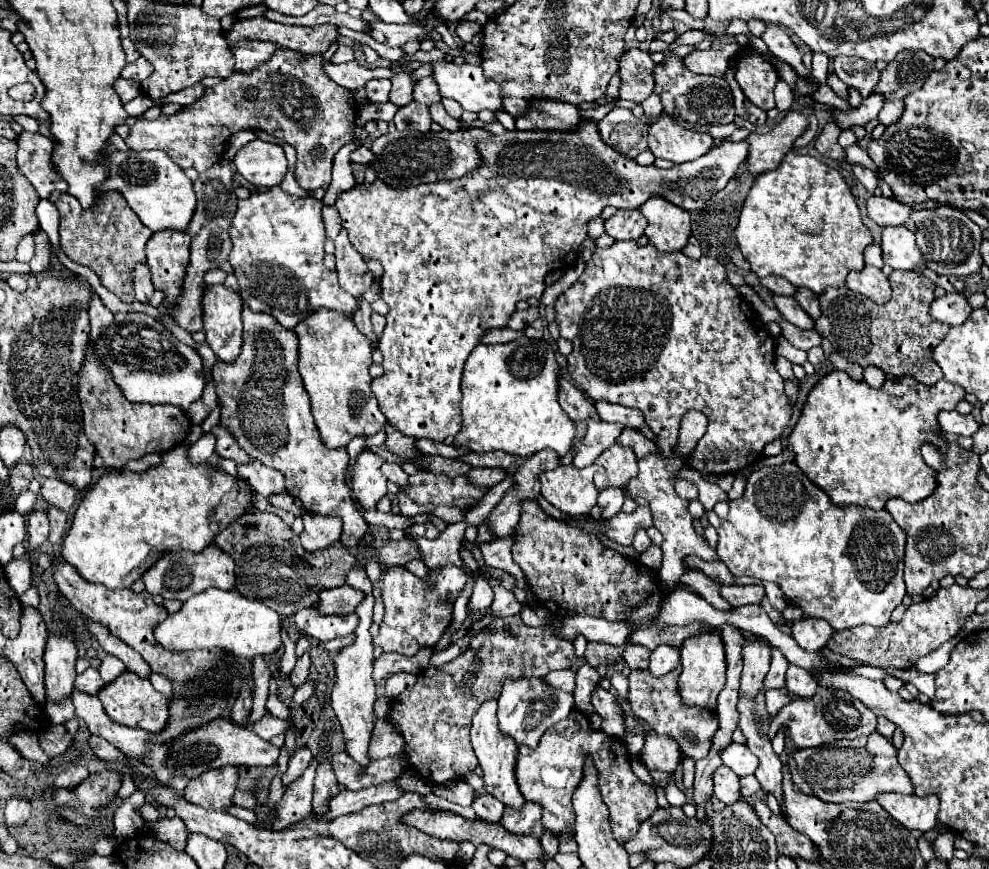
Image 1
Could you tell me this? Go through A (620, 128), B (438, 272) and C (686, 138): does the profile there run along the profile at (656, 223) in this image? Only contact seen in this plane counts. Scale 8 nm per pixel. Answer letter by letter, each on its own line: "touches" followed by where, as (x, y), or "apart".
A: apart
B: touches (667, 200)
C: apart

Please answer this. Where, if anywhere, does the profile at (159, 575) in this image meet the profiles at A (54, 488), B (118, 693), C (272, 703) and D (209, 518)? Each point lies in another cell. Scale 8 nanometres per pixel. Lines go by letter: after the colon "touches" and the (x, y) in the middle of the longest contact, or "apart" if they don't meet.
A: apart
B: apart
C: apart
D: touches (174, 551)

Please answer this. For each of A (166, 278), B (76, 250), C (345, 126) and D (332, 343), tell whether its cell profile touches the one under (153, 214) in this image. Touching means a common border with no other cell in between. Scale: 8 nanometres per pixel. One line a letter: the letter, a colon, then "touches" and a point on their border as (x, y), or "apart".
A: touches (169, 230)
B: touches (130, 208)
C: touches (163, 152)
D: apart

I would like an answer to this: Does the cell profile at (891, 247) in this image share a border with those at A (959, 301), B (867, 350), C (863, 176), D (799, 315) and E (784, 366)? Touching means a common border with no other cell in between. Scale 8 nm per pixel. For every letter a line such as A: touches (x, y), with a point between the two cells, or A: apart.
A: apart
B: touches (903, 270)
C: apart
D: apart
E: apart

